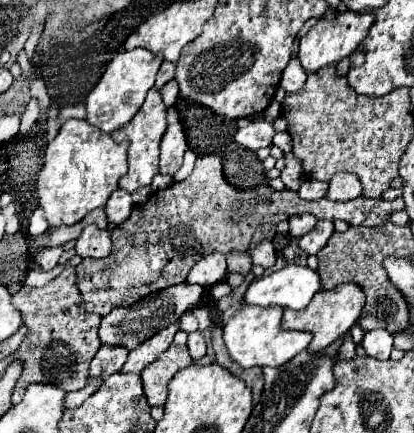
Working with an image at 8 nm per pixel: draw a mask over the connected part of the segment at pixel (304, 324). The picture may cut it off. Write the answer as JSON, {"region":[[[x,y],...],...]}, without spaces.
{"region":[[[343,283],[331,291],[317,291],[311,299],[311,303],[301,309],[301,311],[291,311],[285,309],[283,311],[283,321],[281,321],[281,329],[295,329],[295,331],[307,331],[313,335],[311,343],[309,343],[309,353],[317,353],[325,347],[329,347],[331,343],[335,343],[341,335],[345,335],[349,331],[349,327],[359,319],[361,309],[363,309],[363,301],[365,295],[363,291],[355,285],[355,283]]]}

